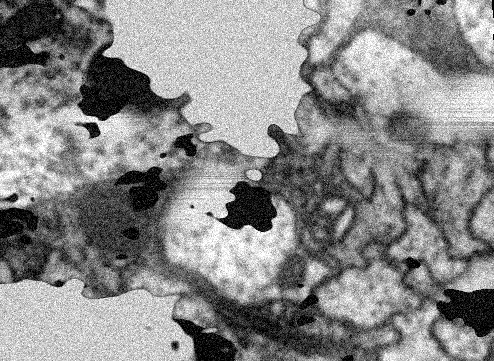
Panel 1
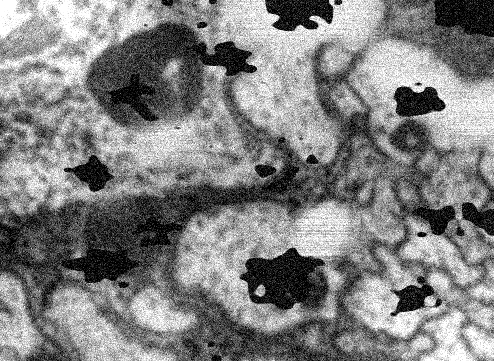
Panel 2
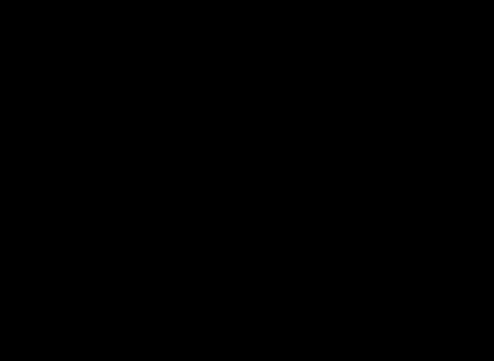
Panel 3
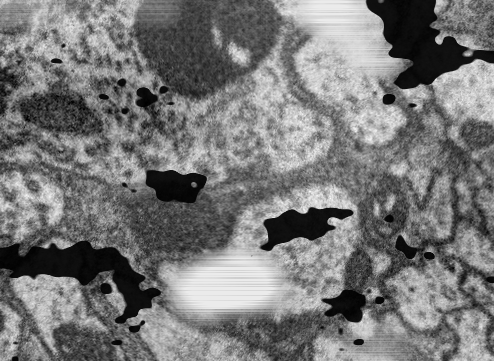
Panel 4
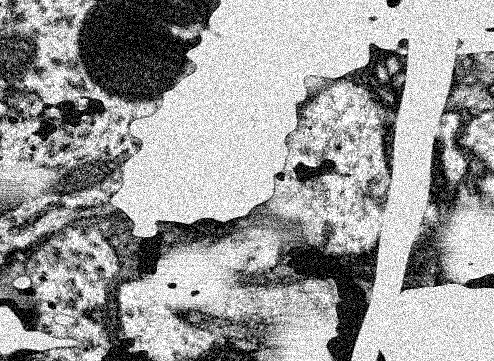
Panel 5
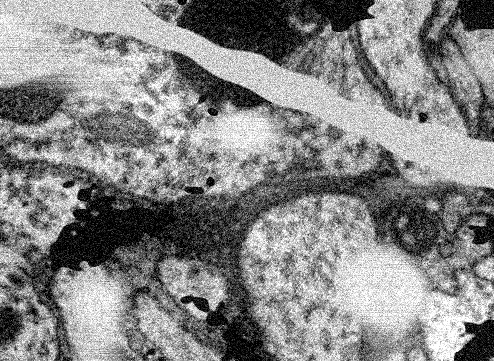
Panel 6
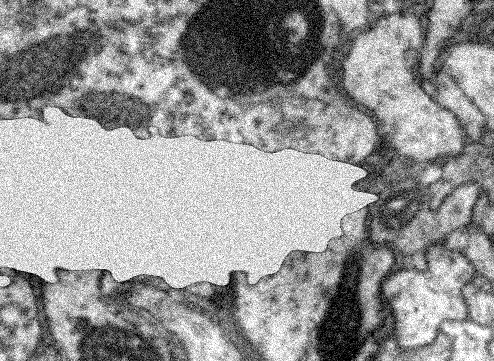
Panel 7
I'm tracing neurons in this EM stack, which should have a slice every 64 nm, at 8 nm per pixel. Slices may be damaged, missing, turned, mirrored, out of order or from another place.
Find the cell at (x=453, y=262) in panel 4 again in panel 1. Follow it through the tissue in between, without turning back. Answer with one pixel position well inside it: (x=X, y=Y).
(x=366, y=295)

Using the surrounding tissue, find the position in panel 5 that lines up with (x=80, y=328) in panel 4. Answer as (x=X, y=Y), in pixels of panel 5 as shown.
(x=195, y=349)

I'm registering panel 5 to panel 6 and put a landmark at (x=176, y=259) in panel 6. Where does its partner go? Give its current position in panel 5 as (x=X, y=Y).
(x=214, y=242)

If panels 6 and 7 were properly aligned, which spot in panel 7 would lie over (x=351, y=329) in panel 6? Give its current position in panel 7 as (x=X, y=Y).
(x=315, y=316)

